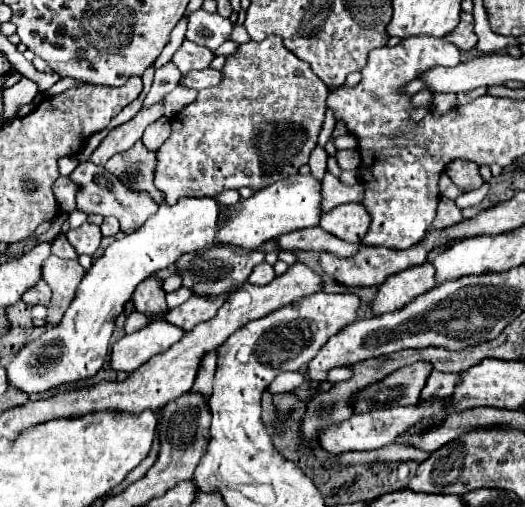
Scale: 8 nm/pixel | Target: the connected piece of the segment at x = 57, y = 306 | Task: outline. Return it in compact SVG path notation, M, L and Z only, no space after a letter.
M51 255L41 265L41 279L53 289L53 299L49 305L49 317L47 327L55 327L65 309L71 305L75 297L75 289L81 283L85 275L85 269L79 265L79 261L69 261Z

